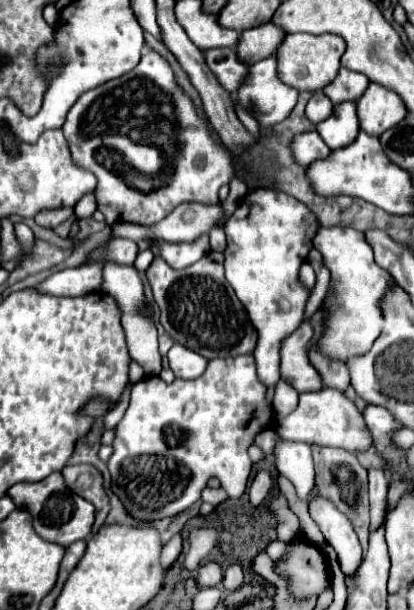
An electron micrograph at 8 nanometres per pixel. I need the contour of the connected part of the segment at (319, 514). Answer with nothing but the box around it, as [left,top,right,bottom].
[309,496,363,575]

